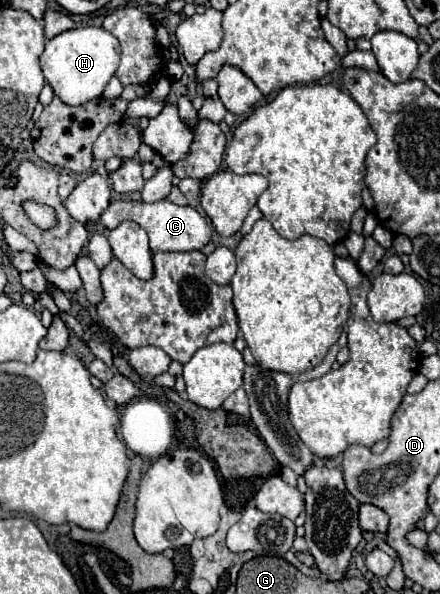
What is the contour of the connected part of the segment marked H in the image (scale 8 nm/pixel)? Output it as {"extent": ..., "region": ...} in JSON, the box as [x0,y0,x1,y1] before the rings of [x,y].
{"extent":[40,26,120,106],"region":[[[92,26],[74,28],[46,42],[46,48],[40,56],[40,66],[54,94],[68,106],[80,106],[88,100],[102,96],[104,88],[108,86],[110,78],[118,68],[120,62],[118,48],[120,48],[118,40],[104,28],[92,28]]]}

